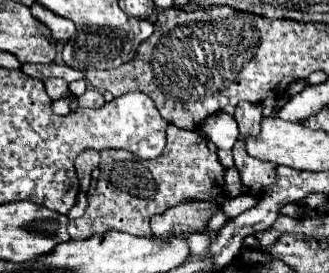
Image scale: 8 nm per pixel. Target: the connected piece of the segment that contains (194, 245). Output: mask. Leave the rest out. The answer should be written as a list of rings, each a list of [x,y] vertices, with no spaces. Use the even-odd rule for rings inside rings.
[[[193,233],[188,237],[187,243],[193,255],[208,255],[210,245],[210,238],[208,236]]]

